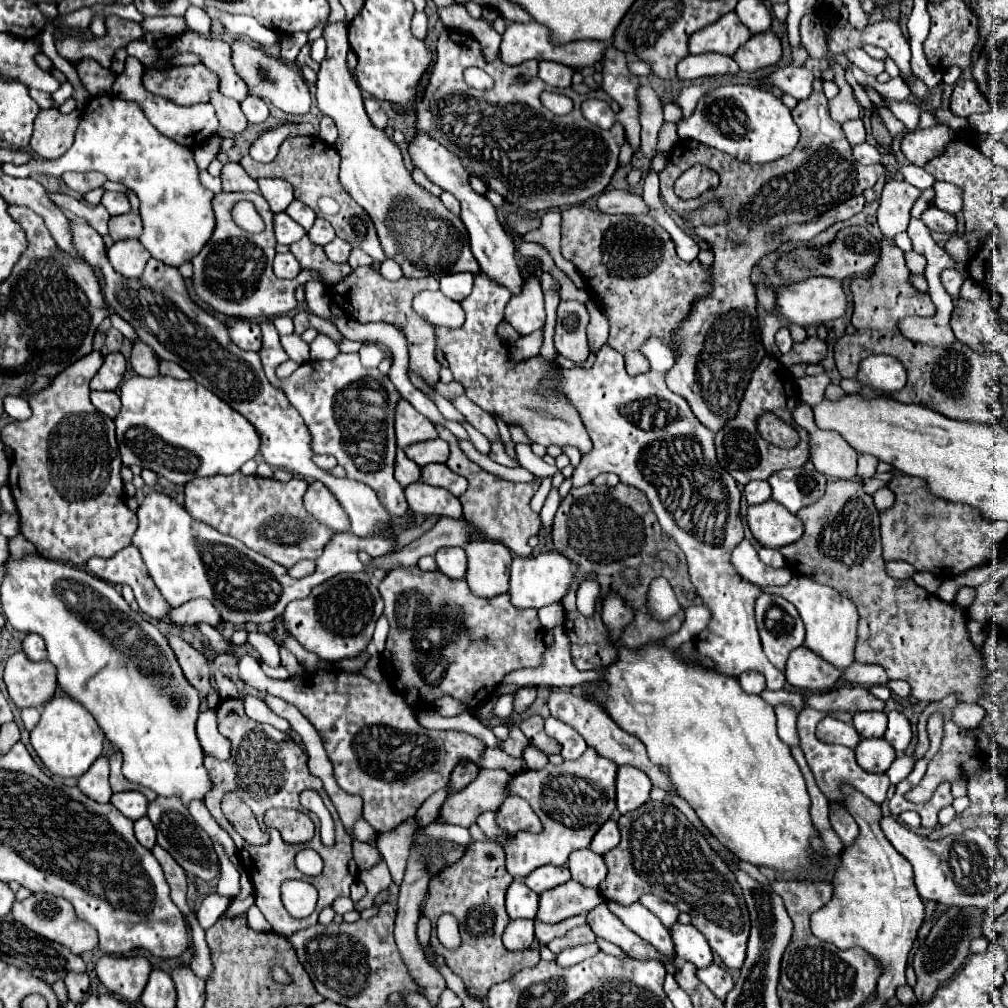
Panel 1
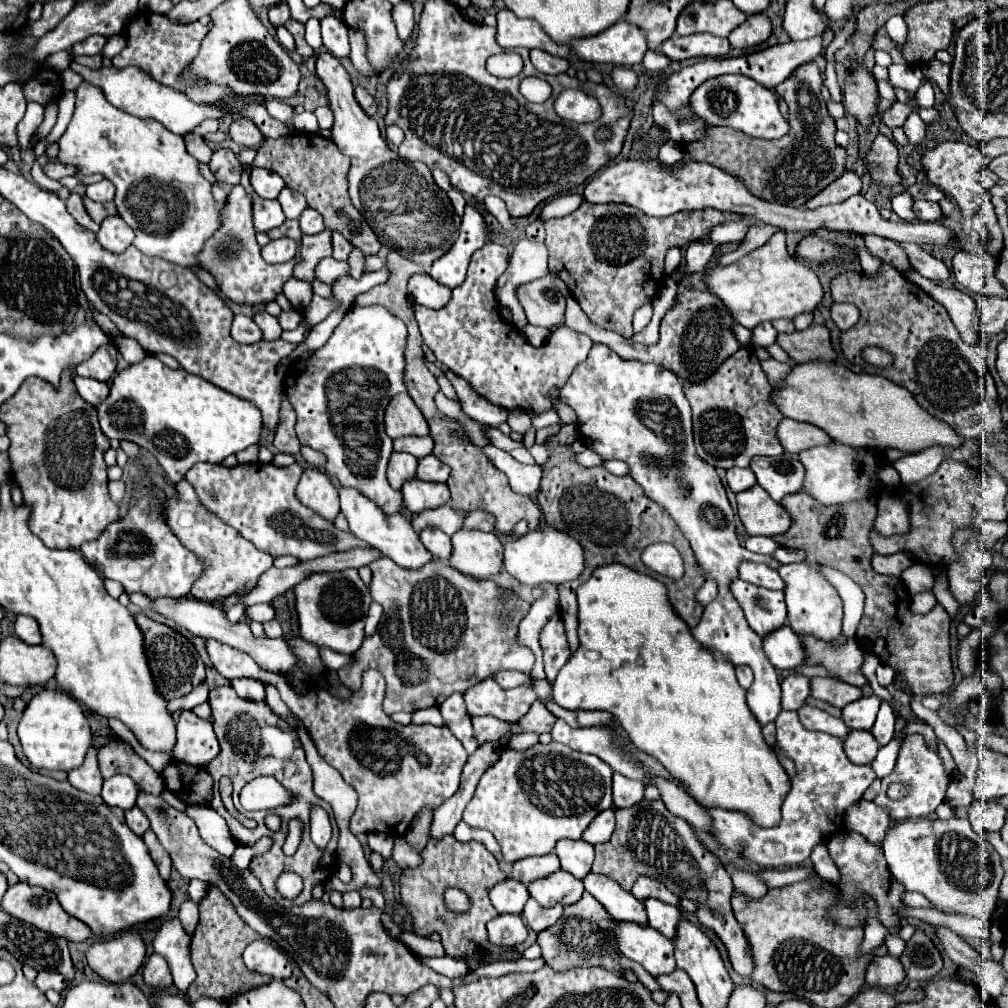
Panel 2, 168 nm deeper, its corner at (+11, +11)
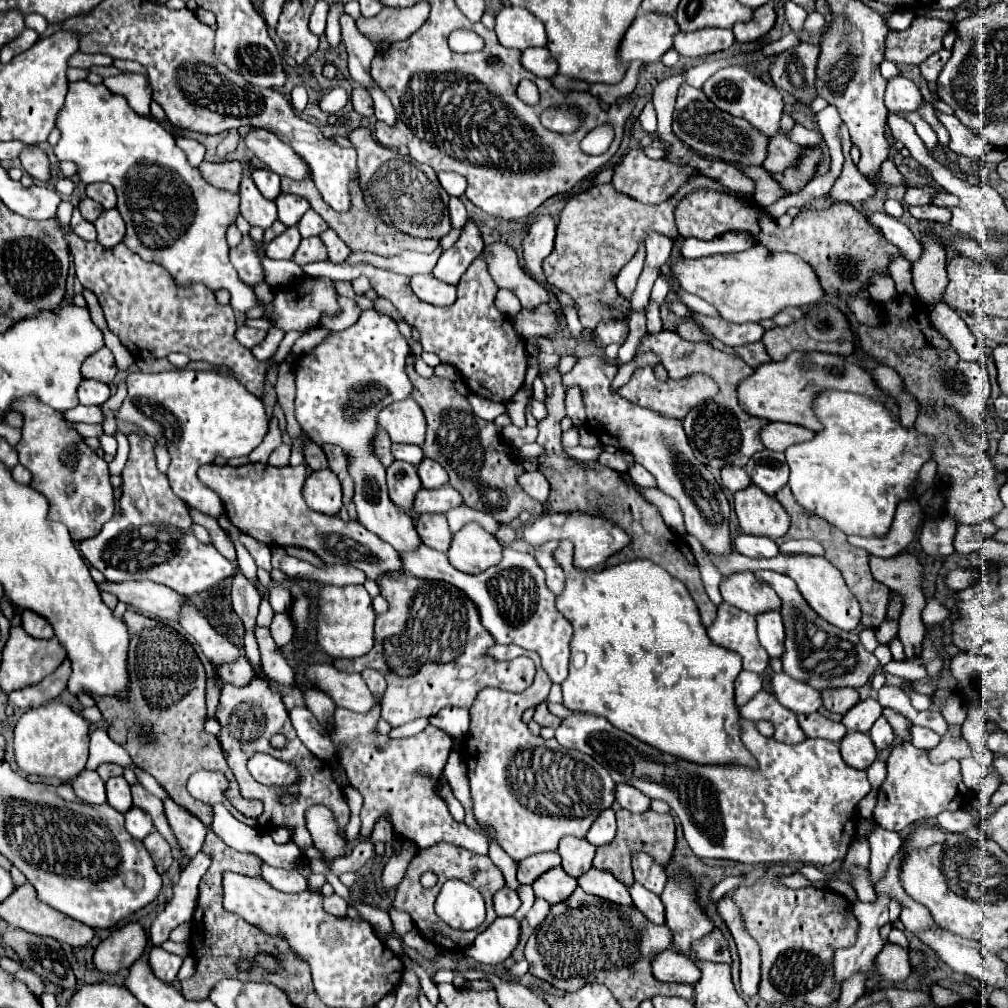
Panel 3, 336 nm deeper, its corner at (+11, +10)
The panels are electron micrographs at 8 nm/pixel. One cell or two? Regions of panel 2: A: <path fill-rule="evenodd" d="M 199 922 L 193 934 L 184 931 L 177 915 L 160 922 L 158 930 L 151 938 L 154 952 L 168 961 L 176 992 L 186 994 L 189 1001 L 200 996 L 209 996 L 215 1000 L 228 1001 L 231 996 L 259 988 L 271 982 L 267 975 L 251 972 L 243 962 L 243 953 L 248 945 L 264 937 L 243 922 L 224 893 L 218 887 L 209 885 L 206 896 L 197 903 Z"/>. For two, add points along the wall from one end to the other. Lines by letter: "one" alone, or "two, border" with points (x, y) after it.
A: two, border (191, 935), (188, 946), (190, 963), (194, 970), (195, 978), (189, 984), (186, 993)

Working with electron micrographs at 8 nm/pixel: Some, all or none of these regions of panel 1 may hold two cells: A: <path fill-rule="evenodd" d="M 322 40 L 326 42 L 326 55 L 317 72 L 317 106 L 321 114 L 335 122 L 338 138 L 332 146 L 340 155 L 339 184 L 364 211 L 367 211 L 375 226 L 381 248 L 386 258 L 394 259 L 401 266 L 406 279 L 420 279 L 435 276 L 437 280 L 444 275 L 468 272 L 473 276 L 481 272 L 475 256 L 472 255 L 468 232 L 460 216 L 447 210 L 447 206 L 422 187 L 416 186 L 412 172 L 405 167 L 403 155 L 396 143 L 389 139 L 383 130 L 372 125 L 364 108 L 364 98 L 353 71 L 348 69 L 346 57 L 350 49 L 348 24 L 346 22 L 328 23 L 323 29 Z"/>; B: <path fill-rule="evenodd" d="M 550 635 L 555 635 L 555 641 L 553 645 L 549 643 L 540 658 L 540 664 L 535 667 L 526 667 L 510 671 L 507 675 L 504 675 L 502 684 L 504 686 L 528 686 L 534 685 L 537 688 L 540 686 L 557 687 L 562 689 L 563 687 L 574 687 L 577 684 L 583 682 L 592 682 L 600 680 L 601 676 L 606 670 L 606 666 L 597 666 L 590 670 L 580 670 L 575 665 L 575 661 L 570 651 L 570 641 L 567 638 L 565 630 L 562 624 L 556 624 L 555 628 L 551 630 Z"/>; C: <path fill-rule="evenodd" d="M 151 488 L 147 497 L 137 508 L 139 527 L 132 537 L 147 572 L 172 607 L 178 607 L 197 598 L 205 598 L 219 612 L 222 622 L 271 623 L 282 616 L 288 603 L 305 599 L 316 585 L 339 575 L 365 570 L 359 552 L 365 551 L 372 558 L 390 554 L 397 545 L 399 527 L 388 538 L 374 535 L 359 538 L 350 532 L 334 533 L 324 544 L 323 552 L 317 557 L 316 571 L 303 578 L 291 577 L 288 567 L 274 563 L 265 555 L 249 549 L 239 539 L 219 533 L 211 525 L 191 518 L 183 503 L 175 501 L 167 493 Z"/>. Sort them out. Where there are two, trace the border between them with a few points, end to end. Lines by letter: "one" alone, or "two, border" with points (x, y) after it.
A: one
B: one
C: one

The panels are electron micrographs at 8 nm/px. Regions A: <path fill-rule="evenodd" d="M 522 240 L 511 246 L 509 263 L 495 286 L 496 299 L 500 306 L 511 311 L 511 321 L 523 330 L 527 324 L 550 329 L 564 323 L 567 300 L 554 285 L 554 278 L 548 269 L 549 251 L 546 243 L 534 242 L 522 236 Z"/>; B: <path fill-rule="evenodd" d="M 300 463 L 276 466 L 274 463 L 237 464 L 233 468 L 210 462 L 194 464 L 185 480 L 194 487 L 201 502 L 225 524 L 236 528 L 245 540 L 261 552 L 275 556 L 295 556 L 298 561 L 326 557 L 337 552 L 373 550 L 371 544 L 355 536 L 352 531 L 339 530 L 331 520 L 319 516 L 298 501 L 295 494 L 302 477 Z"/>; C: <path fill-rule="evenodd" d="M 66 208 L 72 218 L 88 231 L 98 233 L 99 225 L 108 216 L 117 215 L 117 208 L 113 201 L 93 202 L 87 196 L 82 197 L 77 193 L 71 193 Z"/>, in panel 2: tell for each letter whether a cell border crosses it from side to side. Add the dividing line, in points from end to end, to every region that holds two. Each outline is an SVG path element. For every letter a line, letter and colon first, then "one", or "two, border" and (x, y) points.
A: two, border (548, 270), (545, 276), (522, 283), (515, 290), (517, 301), (529, 322)
B: one
C: two, border (83, 197), (83, 208), (98, 225)

